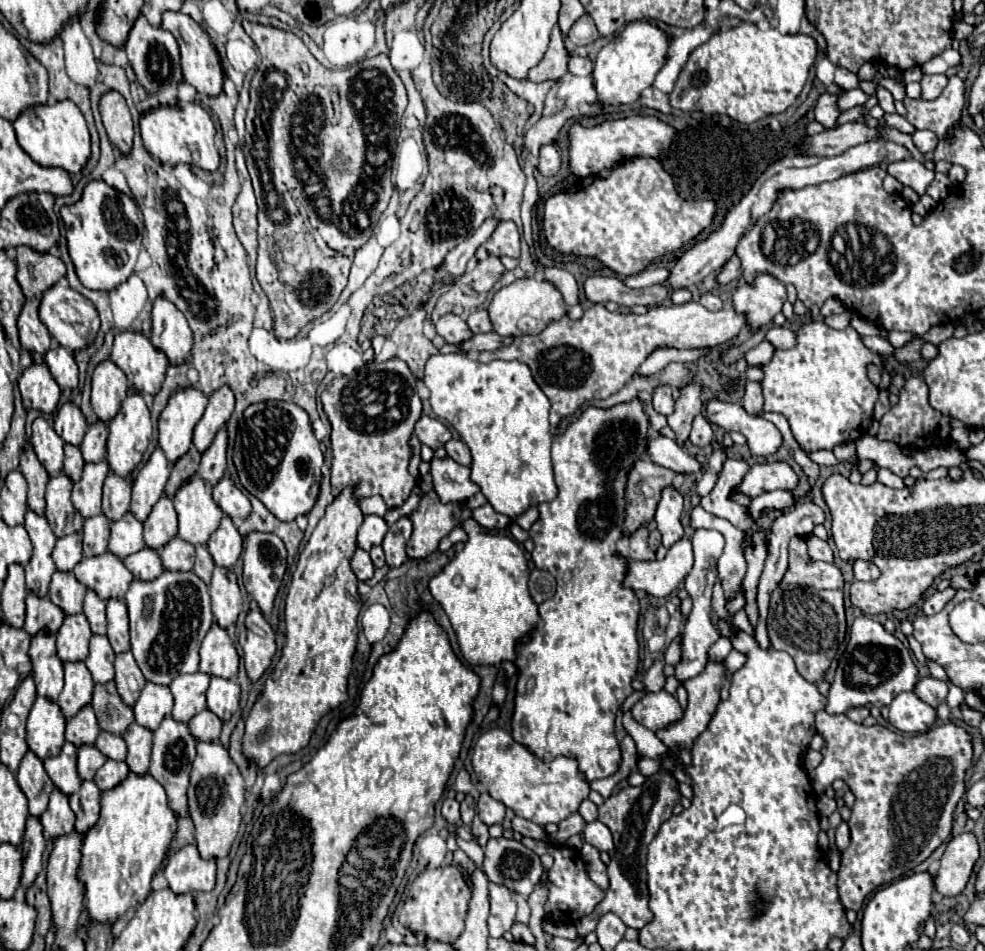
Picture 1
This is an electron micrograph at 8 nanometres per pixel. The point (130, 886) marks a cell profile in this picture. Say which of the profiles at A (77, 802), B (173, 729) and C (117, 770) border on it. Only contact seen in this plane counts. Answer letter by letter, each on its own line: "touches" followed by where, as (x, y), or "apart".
A: touches (99, 813)
B: touches (164, 791)
C: touches (117, 783)

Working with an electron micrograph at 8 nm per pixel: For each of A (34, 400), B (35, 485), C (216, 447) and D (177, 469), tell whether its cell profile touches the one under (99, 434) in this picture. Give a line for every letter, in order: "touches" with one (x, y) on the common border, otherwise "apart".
A: apart
B: apart
C: apart
D: apart

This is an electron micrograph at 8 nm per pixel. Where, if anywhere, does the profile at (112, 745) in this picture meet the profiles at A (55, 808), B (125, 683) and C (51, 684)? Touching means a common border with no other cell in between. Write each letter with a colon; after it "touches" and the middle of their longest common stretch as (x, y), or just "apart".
A: apart
B: apart
C: apart

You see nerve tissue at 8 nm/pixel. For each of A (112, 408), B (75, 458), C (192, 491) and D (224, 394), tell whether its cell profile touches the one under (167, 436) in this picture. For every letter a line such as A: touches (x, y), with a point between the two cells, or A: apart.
A: apart
B: apart
C: apart
D: touches (198, 421)

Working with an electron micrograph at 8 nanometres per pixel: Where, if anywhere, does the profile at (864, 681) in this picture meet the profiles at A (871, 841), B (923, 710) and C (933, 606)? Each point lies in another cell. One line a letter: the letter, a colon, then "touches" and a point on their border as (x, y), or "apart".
A: touches (833, 714)
B: touches (899, 693)
C: apart

